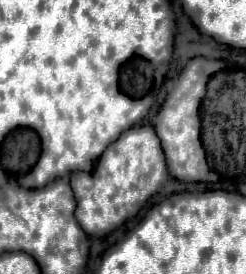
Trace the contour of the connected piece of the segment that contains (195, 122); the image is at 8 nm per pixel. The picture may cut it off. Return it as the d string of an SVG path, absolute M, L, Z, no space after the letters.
M194 58L187 63L181 71L182 73L176 78L164 82L169 90L163 106L159 108L157 116L153 118L153 126L161 140L161 148L165 152L167 170L179 182L203 182L209 174L205 152L203 152L203 146L199 140L199 130L201 130L199 110L211 76L224 69L225 66L226 63L223 60Z

